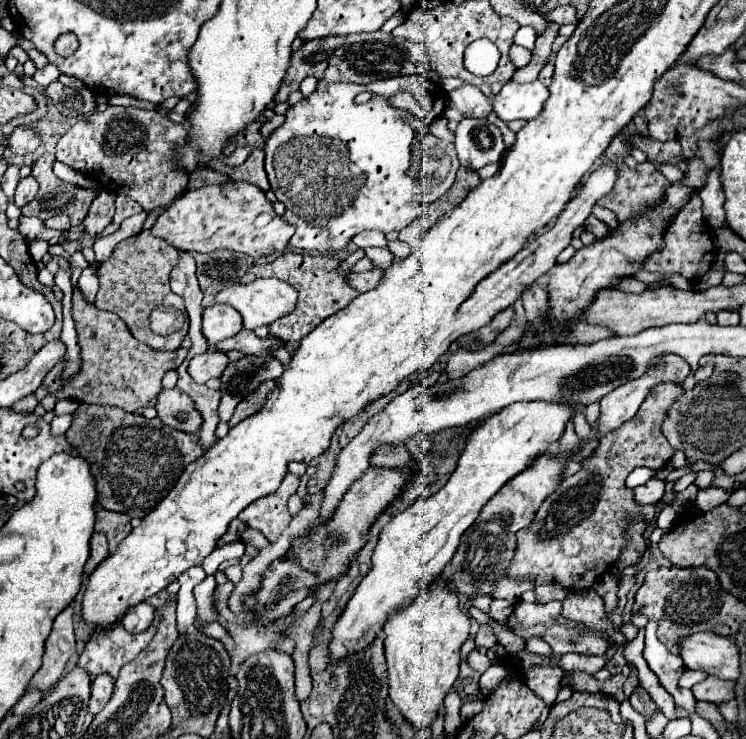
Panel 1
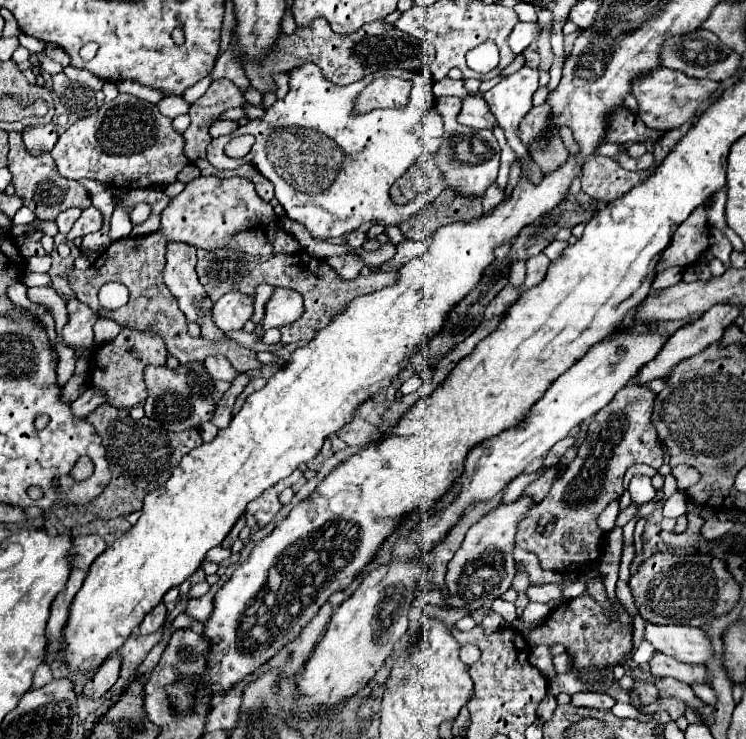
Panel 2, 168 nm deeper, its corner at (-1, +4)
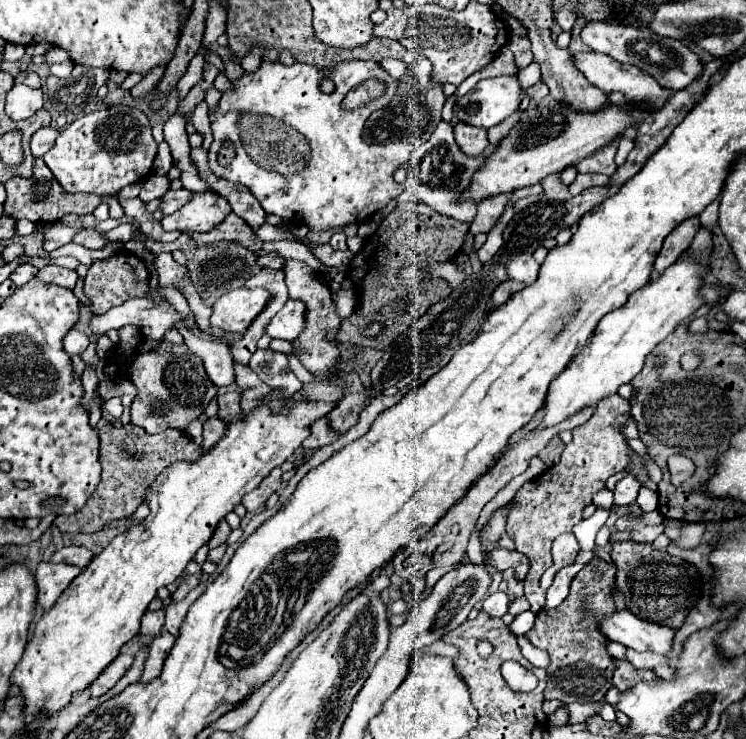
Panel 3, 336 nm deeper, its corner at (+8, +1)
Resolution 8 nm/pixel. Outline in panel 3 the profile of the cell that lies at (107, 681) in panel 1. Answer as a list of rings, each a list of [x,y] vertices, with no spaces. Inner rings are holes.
[[[121,652],[117,656],[117,660],[113,660],[113,664],[109,664],[109,668],[105,668],[105,672],[101,672],[101,676],[89,686],[91,696],[97,698],[97,696],[105,694],[107,690],[111,690],[117,684],[117,680],[131,668],[131,664],[133,664],[133,656]]]

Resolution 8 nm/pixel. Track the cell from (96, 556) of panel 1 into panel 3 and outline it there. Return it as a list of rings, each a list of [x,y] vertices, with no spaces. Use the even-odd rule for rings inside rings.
[[[65,546],[53,554],[51,562],[67,562],[67,564],[85,568],[91,562],[91,558],[93,554],[85,546]]]

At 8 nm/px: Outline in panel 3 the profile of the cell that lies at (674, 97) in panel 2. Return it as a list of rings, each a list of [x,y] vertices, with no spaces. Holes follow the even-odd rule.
[[[577,52],[571,54],[571,60],[573,66],[603,92],[623,92],[627,100],[633,100],[637,104],[651,104],[651,110],[663,108],[665,100],[671,96],[671,92],[665,92],[665,88],[661,88],[657,80],[653,80],[653,76],[645,76],[645,72],[639,72],[637,68],[633,68],[633,64],[617,64],[617,60],[609,60],[609,56],[599,52]]]

